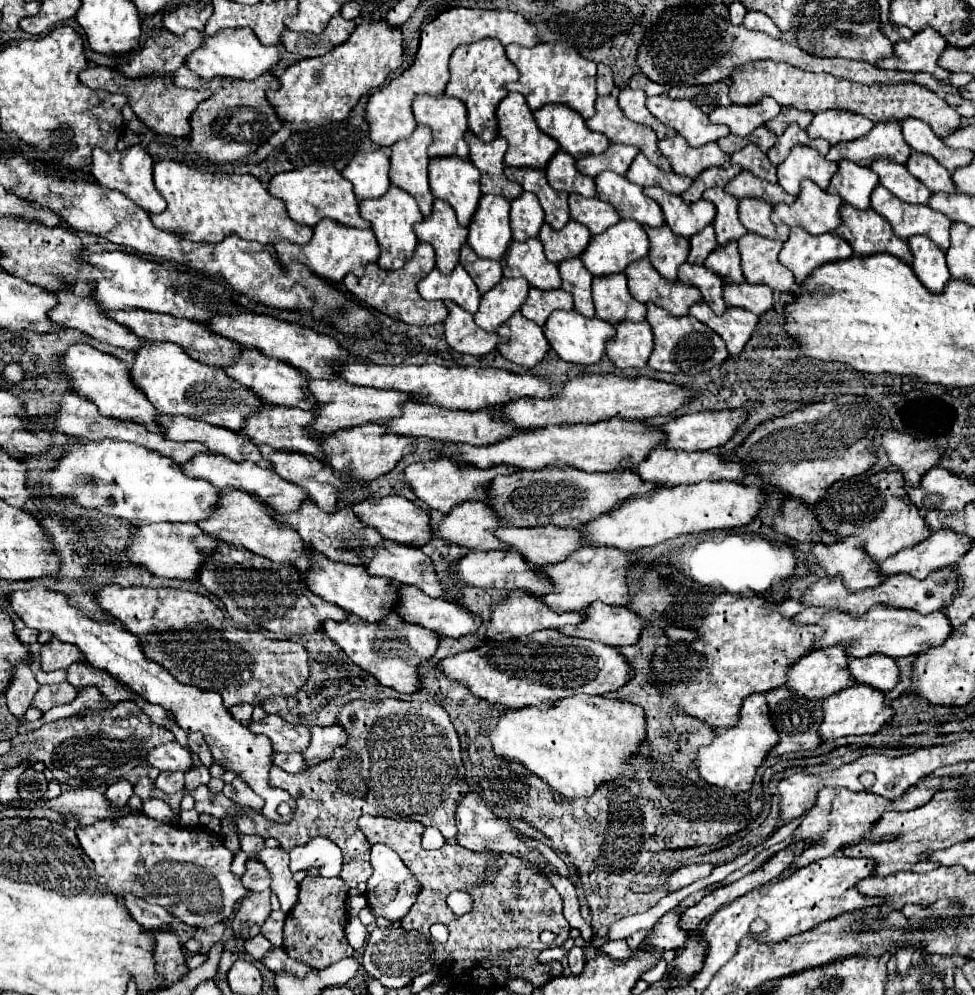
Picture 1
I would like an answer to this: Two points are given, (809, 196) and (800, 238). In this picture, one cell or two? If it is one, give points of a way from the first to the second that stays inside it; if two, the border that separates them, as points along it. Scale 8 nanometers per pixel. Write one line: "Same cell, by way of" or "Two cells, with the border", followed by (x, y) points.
Two cells, with the border (790, 227), (801, 226), (801, 228), (805, 228), (805, 230), (808, 230), (811, 234), (814, 235), (826, 234), (827, 232), (834, 233)

